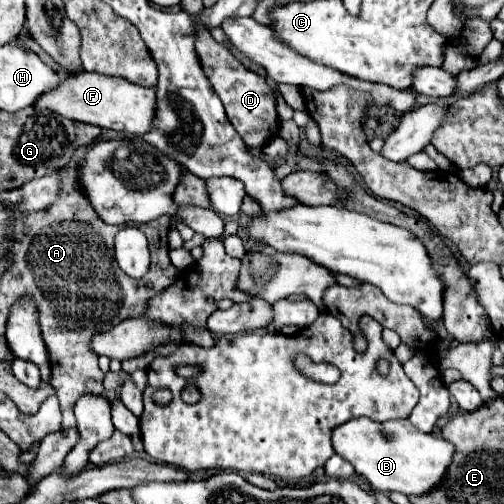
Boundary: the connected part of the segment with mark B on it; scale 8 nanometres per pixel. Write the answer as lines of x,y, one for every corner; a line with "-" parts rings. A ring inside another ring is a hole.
366,417
350,419
332,431
332,445
376,491
400,491
404,495
422,495
430,491
444,477
454,453
448,441
432,433
420,433
408,419
384,423

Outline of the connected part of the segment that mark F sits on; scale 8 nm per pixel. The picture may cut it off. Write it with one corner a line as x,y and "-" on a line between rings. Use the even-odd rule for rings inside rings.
82,71
78,77
64,77
58,83
58,89
50,89
50,93
44,93
34,101
36,109
50,109
54,113
60,113
66,119
92,123
102,129
114,129
114,131
128,131
128,133
146,133
150,129
150,123
154,119
154,93
156,89
140,87
130,81
124,81
120,77
108,77
98,73

